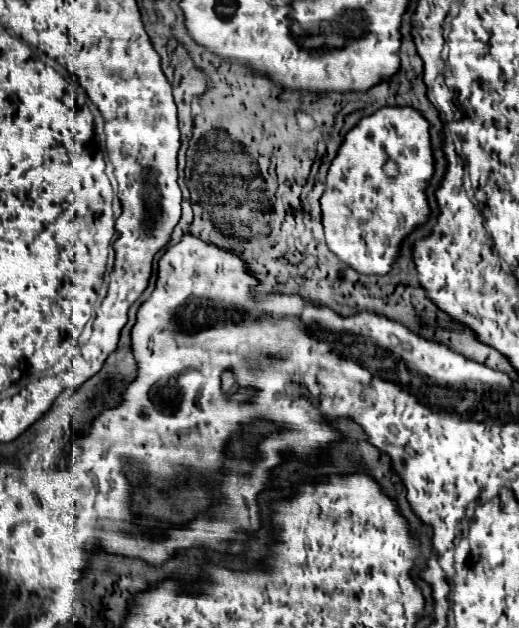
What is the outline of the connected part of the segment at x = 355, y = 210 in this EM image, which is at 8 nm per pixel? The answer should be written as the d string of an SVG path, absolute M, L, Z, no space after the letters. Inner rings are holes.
M380 108L372 116L362 118L344 138L336 158L330 164L326 176L326 190L320 200L322 204L322 224L326 232L328 248L350 268L360 274L388 274L396 254L400 250L400 242L420 224L424 224L430 216L430 206L426 200L426 186L434 174L434 160L430 150L430 134L428 122L414 108ZM394 160L398 164L400 174L390 178L384 174L382 166Z

